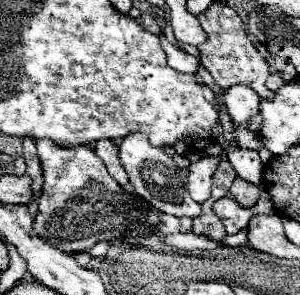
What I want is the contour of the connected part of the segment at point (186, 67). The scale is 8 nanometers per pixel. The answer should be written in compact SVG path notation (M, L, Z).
M162 34L160 36L162 40L162 46L164 46L164 52L168 56L168 64L172 68L176 68L178 72L192 72L196 74L198 72L198 66L200 66L200 60L196 56L190 56L186 52L182 52L180 48L176 48L172 42L168 42L168 38Z

